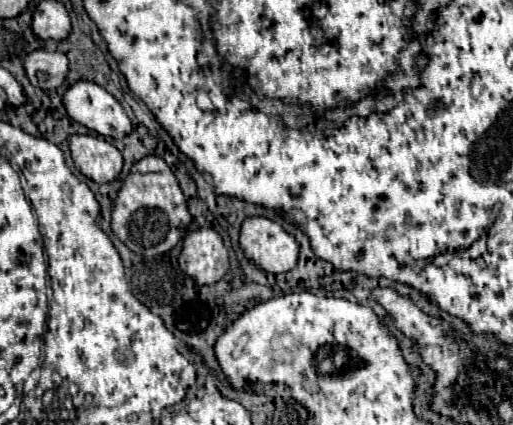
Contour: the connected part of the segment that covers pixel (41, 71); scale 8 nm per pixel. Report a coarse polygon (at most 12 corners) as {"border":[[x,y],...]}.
{"border":[[35,50],[25,58],[33,86],[55,90],[65,82],[63,52]]}

